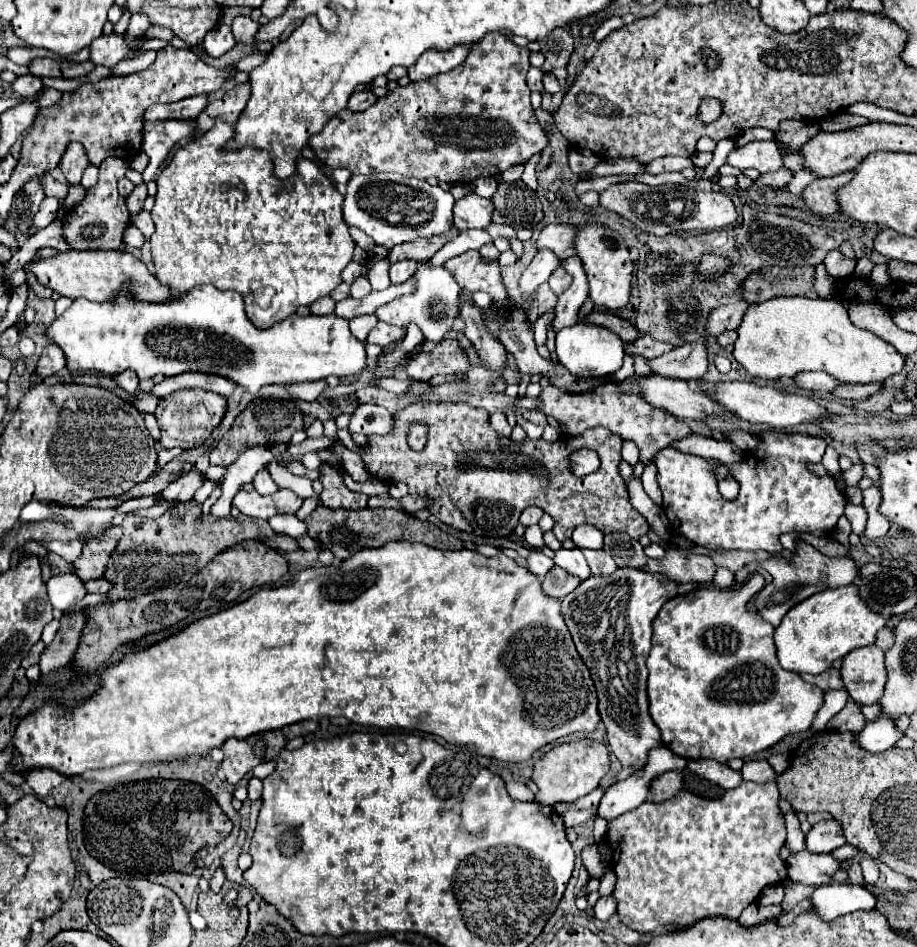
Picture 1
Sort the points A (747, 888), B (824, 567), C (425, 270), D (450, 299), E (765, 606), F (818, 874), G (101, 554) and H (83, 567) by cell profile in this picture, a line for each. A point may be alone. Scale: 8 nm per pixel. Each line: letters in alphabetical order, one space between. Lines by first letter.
A
B E
C D
F
G H

